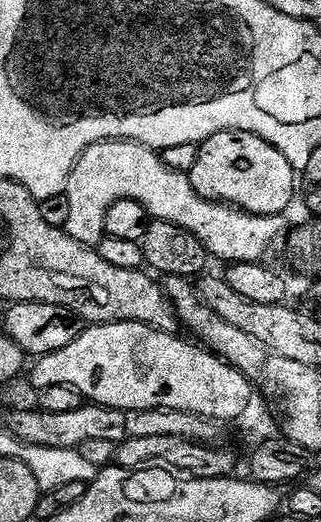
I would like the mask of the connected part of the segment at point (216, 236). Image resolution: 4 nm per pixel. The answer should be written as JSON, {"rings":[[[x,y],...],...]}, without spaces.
{"rings":[[[111,140],[97,142],[95,146],[88,147],[80,157],[78,163],[72,168],[70,177],[66,179],[66,199],[68,200],[68,224],[65,232],[80,244],[94,248],[106,234],[106,213],[116,200],[136,200],[145,205],[150,215],[156,216],[159,222],[171,222],[196,236],[200,244],[204,244],[207,255],[211,259],[219,258],[225,264],[235,262],[262,262],[265,254],[269,252],[274,237],[278,234],[279,219],[274,216],[259,216],[248,214],[229,204],[210,202],[201,198],[192,188],[189,177],[162,163],[161,157],[149,146],[141,146],[138,142],[125,140]]]}

